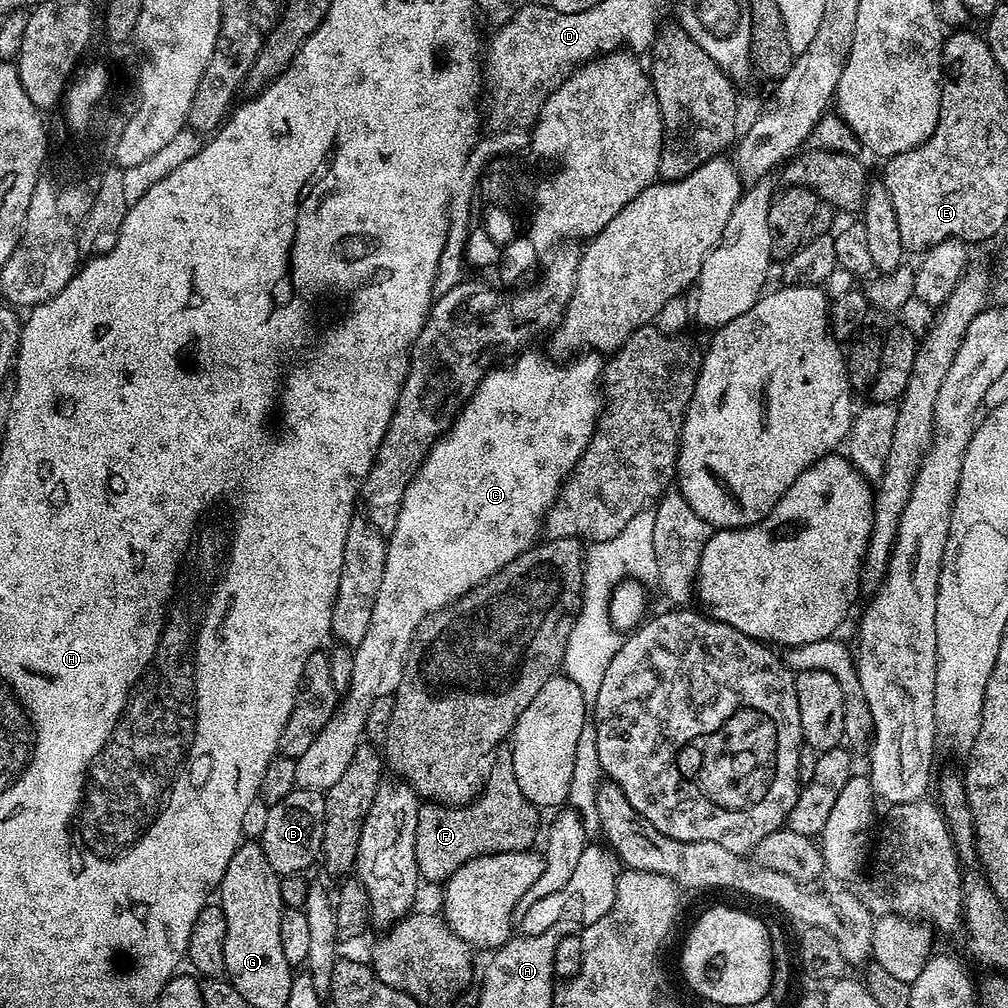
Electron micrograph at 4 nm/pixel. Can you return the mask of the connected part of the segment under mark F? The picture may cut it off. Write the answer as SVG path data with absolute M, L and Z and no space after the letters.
M505 742L499 744L495 750L494 755L491 757L490 765L492 764L492 769L487 769L486 779L483 781L482 787L480 789L480 795L472 801L471 804L466 804L463 806L449 806L447 804L437 804L435 802L424 802L421 803L418 809L418 826L416 827L416 841L414 842L414 854L416 855L416 865L420 871L421 877L425 881L428 880L440 880L439 882L447 882L452 875L459 870L459 868L466 862L471 860L477 860L480 856L493 856L494 854L502 854L503 852L526 852L533 847L532 844L536 840L536 831L540 828L540 816L538 808L533 805L530 801L523 796L521 787L518 786L517 775L514 774L514 758L512 757L512 745L511 743Z

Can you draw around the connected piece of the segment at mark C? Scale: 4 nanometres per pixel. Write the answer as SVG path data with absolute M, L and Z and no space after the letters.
M525 350L511 362L489 371L484 381L478 386L476 393L460 409L455 420L451 421L448 431L428 451L427 458L422 462L416 476L410 482L410 486L402 498L398 526L394 526L391 536L386 540L382 586L378 586L378 594L374 598L374 610L370 614L370 624L366 626L366 634L363 635L362 642L353 651L353 673L350 674L348 691L339 703L338 714L332 716L330 722L326 722L326 726L322 726L322 730L316 735L314 742L310 742L306 754L295 757L297 788L325 793L345 773L350 758L353 758L355 750L365 739L364 723L366 714L370 714L370 706L374 706L374 702L378 698L393 695L397 686L402 682L404 661L408 659L408 651L412 649L412 639L416 636L420 623L438 609L445 608L446 605L453 604L455 600L462 598L470 589L487 582L495 572L517 560L522 553L530 550L533 544L541 539L545 512L556 500L556 495L560 493L560 485L564 483L568 473L576 467L576 463L580 461L580 456L587 450L589 442L592 441L592 435L596 432L598 417L602 412L602 396L598 391L598 381L602 376L602 360L597 353L588 350L581 355L584 356L581 360L572 360L569 364L547 364L542 353L532 351Z

